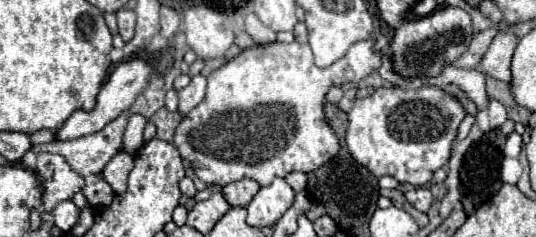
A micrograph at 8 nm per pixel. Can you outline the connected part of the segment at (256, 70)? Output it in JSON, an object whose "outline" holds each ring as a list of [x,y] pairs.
{"outline":[[[375,39],[357,41],[349,47],[347,55],[335,61],[327,69],[319,69],[313,63],[309,43],[267,43],[241,51],[235,59],[215,69],[207,77],[205,99],[183,117],[179,123],[173,145],[181,157],[191,163],[197,177],[207,185],[227,185],[243,177],[255,179],[261,187],[271,185],[275,177],[285,177],[291,171],[311,173],[339,151],[339,141],[323,115],[325,95],[333,85],[361,81],[381,67],[381,53],[375,49]]]}

